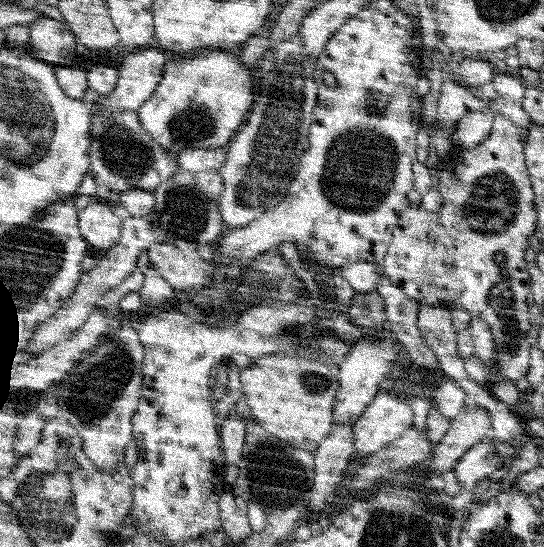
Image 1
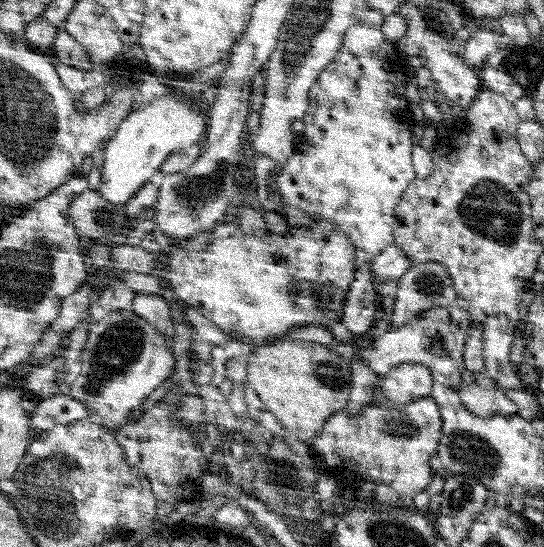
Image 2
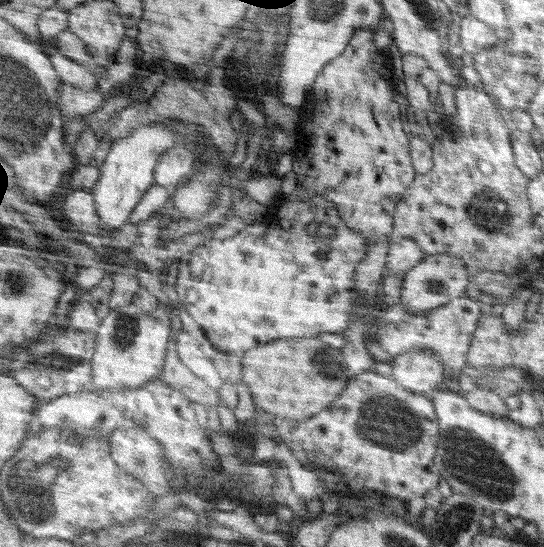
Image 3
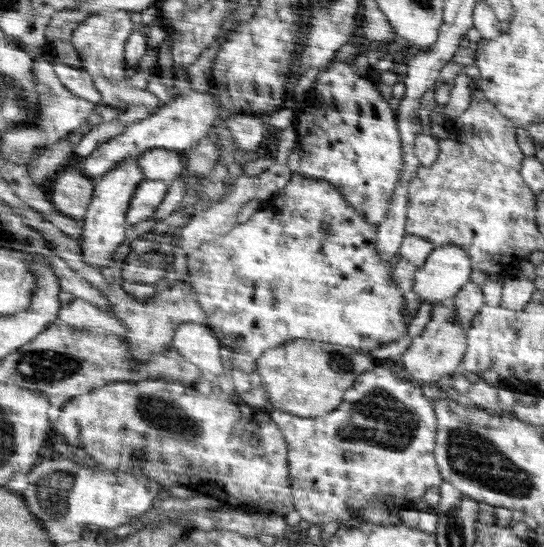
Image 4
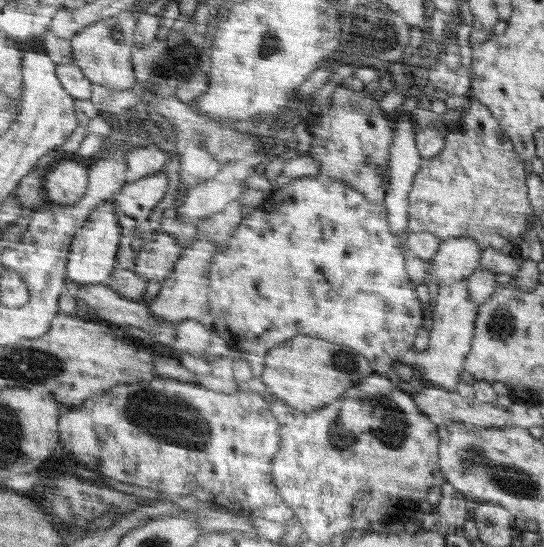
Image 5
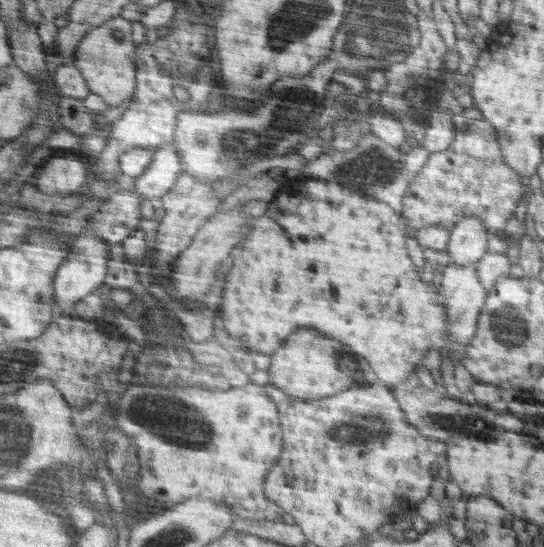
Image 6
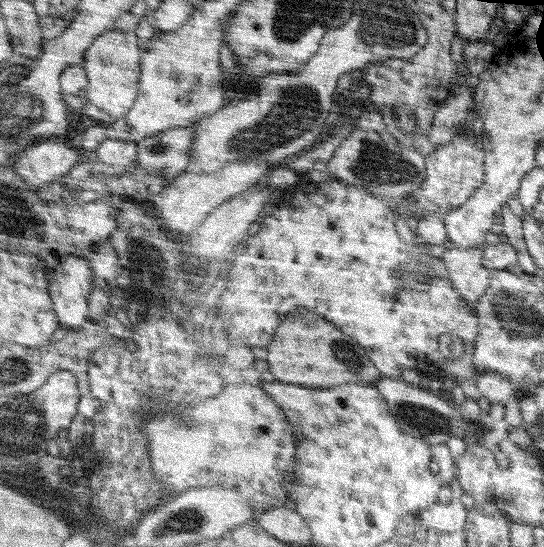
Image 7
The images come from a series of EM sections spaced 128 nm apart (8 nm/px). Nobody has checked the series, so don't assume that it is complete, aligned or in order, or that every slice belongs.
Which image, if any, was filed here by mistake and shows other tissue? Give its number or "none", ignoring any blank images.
none

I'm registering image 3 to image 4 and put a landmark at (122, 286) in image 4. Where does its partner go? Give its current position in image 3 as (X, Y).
(122, 289)

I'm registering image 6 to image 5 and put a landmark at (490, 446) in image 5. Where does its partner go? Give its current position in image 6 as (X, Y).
(490, 446)

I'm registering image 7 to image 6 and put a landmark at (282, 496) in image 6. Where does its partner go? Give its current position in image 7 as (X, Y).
(285, 492)

